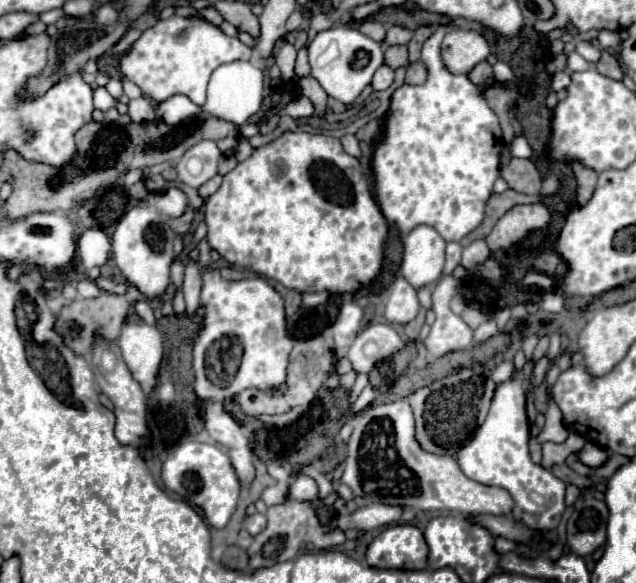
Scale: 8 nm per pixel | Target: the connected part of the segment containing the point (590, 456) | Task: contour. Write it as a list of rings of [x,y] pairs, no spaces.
[[[587,442],[585,448],[579,452],[579,458],[581,458],[583,464],[595,468],[595,466],[601,466],[607,460],[607,450],[603,450],[601,446],[595,446],[595,444]]]

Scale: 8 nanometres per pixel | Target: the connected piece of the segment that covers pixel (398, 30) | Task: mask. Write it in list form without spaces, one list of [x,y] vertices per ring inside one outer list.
[[[391,26],[383,44],[407,44],[411,38],[413,38],[413,30],[407,30],[403,26]]]

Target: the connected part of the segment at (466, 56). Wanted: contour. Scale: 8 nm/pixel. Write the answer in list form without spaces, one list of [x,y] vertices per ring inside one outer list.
[[[453,28],[445,34],[441,56],[453,74],[469,74],[479,62],[487,60],[491,48],[483,34]]]

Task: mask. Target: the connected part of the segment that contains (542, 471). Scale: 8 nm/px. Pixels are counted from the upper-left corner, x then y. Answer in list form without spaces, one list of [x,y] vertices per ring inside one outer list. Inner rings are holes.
[[[517,370],[509,380],[497,386],[493,404],[489,408],[489,416],[483,426],[477,430],[475,438],[463,446],[457,454],[457,462],[465,476],[485,486],[499,486],[507,490],[513,498],[513,520],[521,522],[525,528],[535,530],[533,538],[523,540],[523,544],[537,550],[539,540],[543,538],[543,530],[555,530],[557,518],[565,510],[565,484],[557,480],[547,468],[535,464],[529,452],[529,420],[525,412],[525,372]]]

